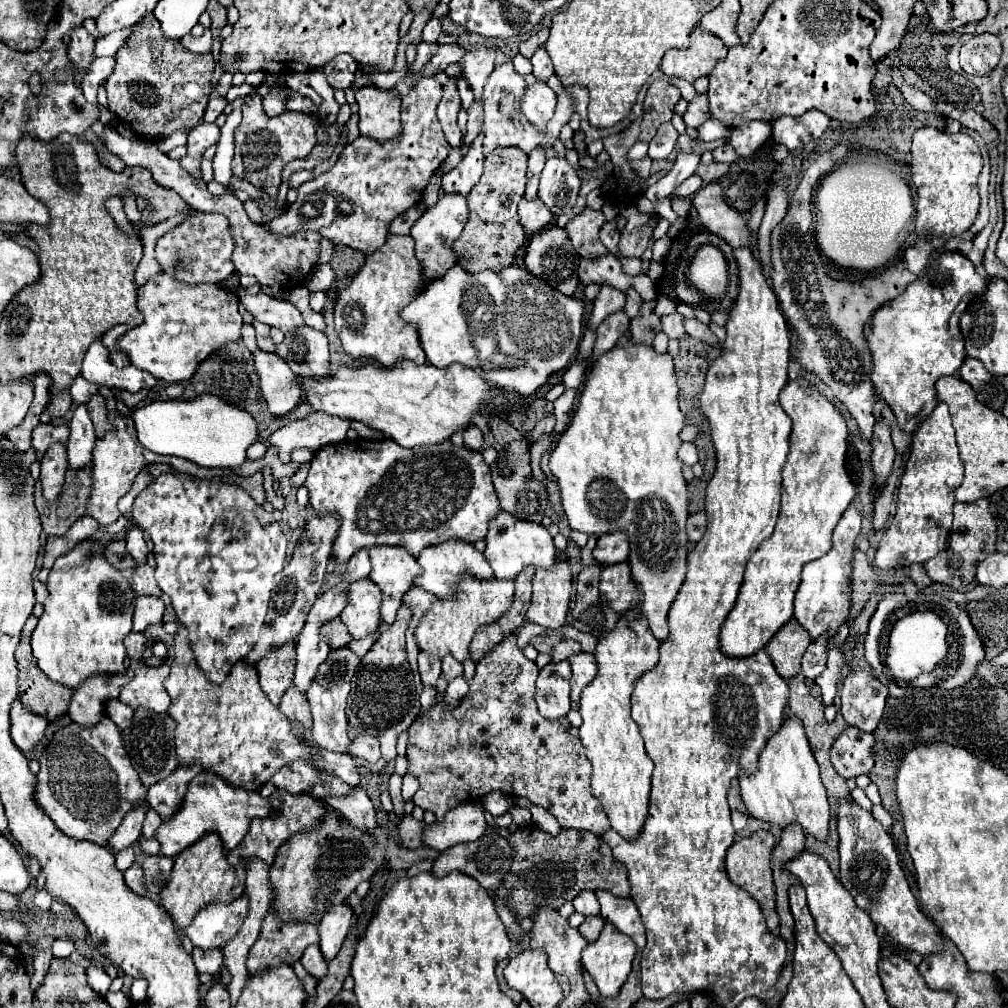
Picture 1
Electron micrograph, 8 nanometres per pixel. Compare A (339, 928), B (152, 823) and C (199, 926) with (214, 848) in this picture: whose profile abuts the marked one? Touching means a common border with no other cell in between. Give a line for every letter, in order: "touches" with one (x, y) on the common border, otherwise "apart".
A: apart
B: apart
C: touches (201, 909)

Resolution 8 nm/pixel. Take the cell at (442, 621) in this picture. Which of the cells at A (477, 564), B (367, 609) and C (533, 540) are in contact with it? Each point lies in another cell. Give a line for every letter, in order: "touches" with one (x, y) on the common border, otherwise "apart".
A: touches (460, 581)
B: apart
C: touches (504, 579)

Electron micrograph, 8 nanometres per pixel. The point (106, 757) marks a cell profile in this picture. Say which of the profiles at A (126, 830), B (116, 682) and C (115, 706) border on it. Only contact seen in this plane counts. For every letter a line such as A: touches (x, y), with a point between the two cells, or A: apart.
A: touches (123, 819)
B: touches (88, 726)
C: touches (113, 722)

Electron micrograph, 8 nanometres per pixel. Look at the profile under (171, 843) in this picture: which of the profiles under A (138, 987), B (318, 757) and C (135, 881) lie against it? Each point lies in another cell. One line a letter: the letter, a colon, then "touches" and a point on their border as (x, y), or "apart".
A: apart
B: touches (228, 782)
C: apart

